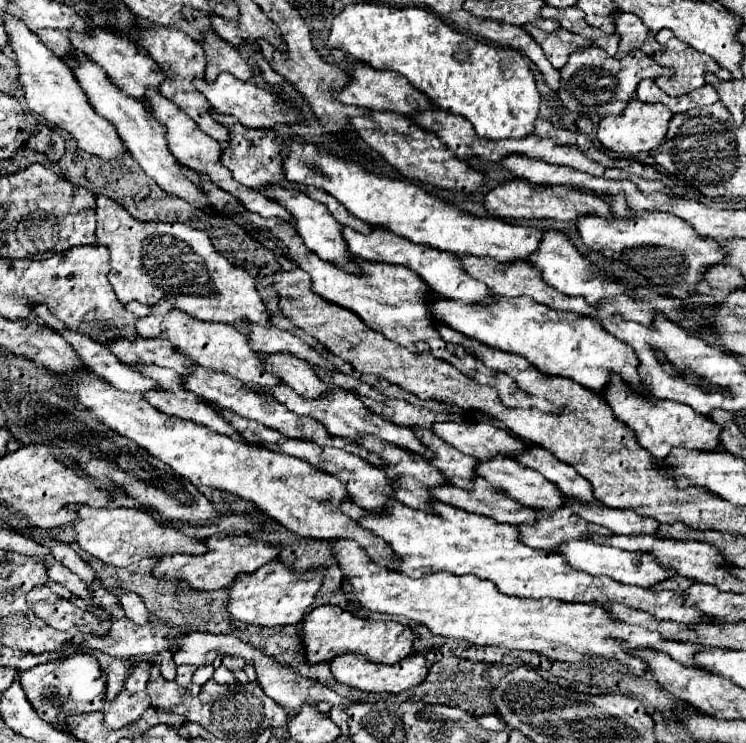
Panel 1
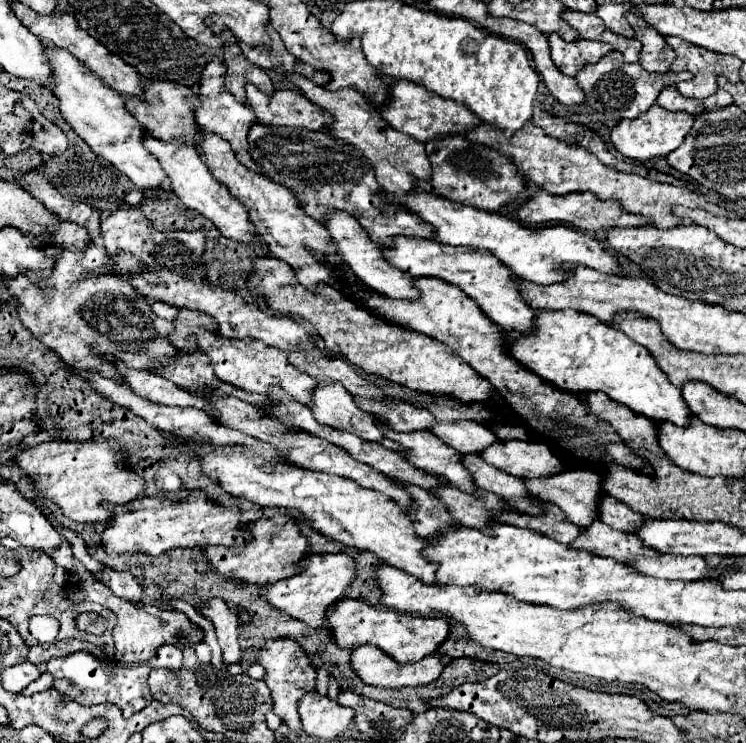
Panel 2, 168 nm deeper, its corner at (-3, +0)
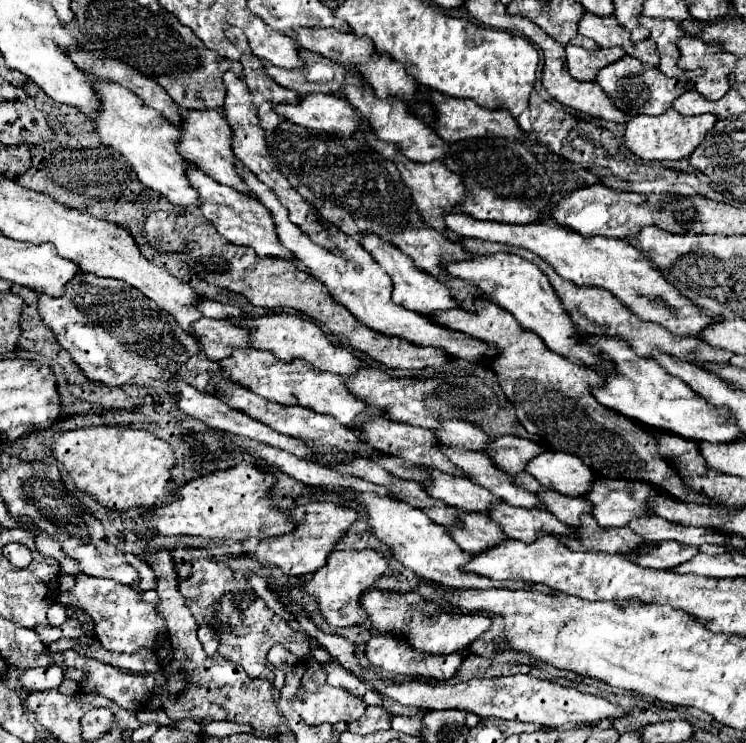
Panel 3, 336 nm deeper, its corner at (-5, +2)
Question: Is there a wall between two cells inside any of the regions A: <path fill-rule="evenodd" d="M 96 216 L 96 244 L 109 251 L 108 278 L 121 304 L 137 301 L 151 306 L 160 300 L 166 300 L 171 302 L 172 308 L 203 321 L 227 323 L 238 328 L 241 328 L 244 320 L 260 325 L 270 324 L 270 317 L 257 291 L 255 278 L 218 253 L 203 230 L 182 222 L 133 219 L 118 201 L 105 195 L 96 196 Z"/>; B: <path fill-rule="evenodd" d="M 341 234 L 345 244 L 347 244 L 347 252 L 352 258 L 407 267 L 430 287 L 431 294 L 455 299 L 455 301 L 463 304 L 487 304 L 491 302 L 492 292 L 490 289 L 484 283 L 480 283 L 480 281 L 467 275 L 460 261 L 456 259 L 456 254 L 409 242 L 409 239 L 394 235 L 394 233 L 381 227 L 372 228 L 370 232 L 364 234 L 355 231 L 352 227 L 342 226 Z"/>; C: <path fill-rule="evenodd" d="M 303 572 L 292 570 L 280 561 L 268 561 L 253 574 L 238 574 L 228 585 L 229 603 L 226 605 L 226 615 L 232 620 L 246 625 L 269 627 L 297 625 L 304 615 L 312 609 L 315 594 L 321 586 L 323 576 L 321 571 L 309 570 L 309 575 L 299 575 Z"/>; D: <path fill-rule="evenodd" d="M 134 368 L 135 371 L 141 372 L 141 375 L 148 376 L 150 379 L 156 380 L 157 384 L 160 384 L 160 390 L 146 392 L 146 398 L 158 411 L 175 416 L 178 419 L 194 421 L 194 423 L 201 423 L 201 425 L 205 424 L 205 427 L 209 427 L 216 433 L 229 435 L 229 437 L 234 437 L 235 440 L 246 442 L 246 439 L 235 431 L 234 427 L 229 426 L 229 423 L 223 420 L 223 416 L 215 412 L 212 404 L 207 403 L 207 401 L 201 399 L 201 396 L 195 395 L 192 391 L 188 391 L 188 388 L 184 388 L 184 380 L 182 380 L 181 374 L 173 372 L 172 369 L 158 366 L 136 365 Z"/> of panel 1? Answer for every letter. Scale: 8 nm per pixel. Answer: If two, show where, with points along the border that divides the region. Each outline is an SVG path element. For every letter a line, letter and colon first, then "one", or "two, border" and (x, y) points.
A: one
B: one
C: one
D: one

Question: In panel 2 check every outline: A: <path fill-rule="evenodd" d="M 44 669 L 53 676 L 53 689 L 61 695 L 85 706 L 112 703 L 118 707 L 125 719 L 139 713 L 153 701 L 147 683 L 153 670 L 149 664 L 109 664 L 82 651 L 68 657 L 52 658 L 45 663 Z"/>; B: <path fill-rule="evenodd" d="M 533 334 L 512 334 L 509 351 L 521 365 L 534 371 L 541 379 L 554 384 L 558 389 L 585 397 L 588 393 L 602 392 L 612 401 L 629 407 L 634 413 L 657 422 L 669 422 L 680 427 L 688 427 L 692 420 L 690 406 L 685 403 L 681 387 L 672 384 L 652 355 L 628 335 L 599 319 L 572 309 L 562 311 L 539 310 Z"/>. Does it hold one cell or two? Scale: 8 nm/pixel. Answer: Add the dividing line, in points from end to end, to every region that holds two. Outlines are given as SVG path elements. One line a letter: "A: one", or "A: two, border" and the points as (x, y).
A: one
B: one

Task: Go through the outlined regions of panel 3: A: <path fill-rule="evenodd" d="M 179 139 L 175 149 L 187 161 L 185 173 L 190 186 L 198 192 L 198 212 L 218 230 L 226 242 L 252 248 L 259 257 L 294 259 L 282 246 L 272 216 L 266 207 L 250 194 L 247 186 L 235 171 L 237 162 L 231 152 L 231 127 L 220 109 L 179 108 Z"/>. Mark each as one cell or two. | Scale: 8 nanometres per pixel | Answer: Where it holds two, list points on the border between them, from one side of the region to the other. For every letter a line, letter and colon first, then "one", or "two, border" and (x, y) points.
A: two, border (187, 162), (193, 161), (215, 180), (249, 194)

